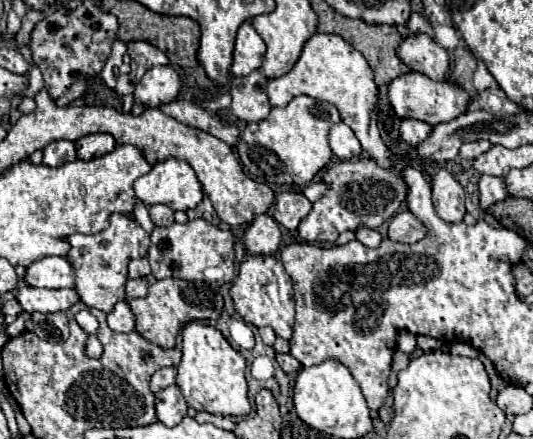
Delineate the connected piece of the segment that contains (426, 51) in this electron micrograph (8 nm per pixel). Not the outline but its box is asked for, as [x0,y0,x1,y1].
[398,34,448,80]

